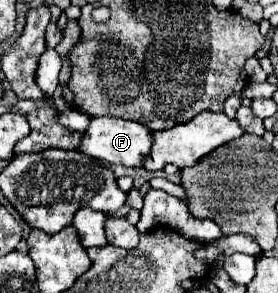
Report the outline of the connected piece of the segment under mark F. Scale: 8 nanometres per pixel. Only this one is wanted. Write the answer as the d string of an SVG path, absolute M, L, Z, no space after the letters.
M96 117L90 121L88 129L84 129L84 139L80 141L80 151L88 157L94 157L104 163L126 165L126 167L140 167L142 159L148 155L152 147L152 131L146 125L128 119L116 117Z

